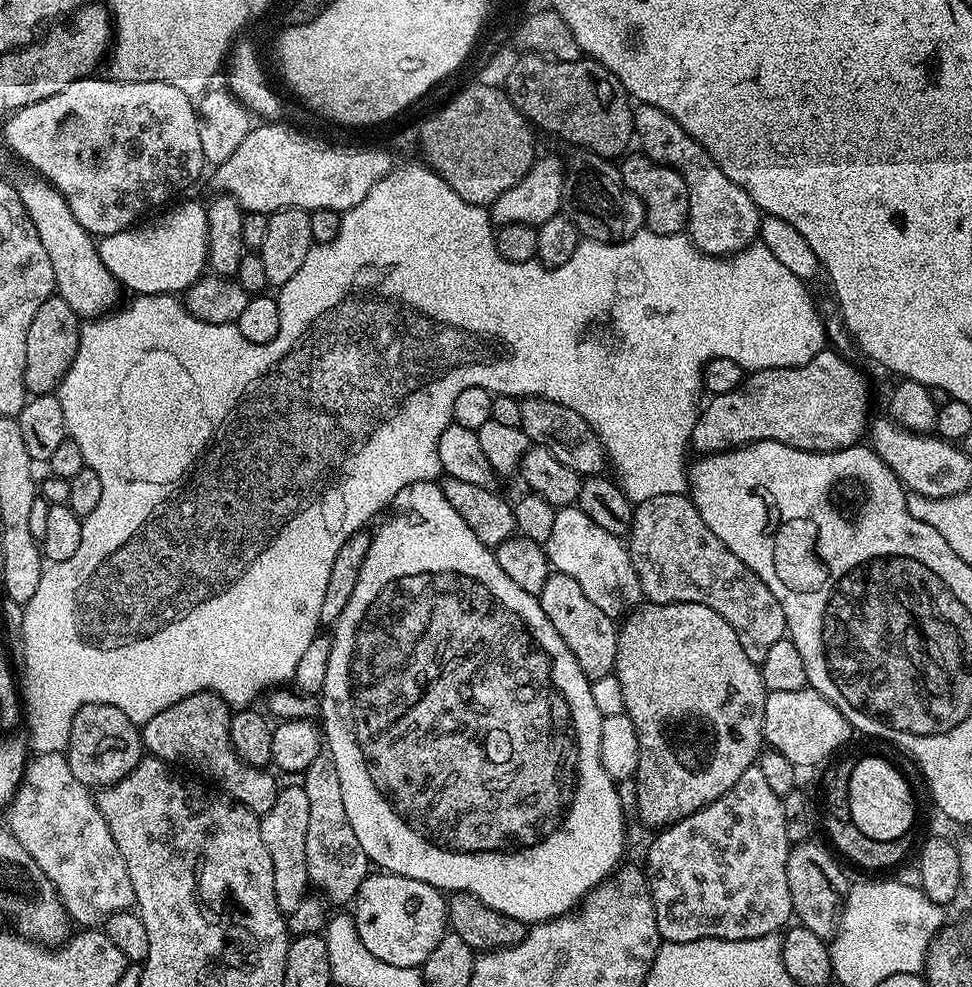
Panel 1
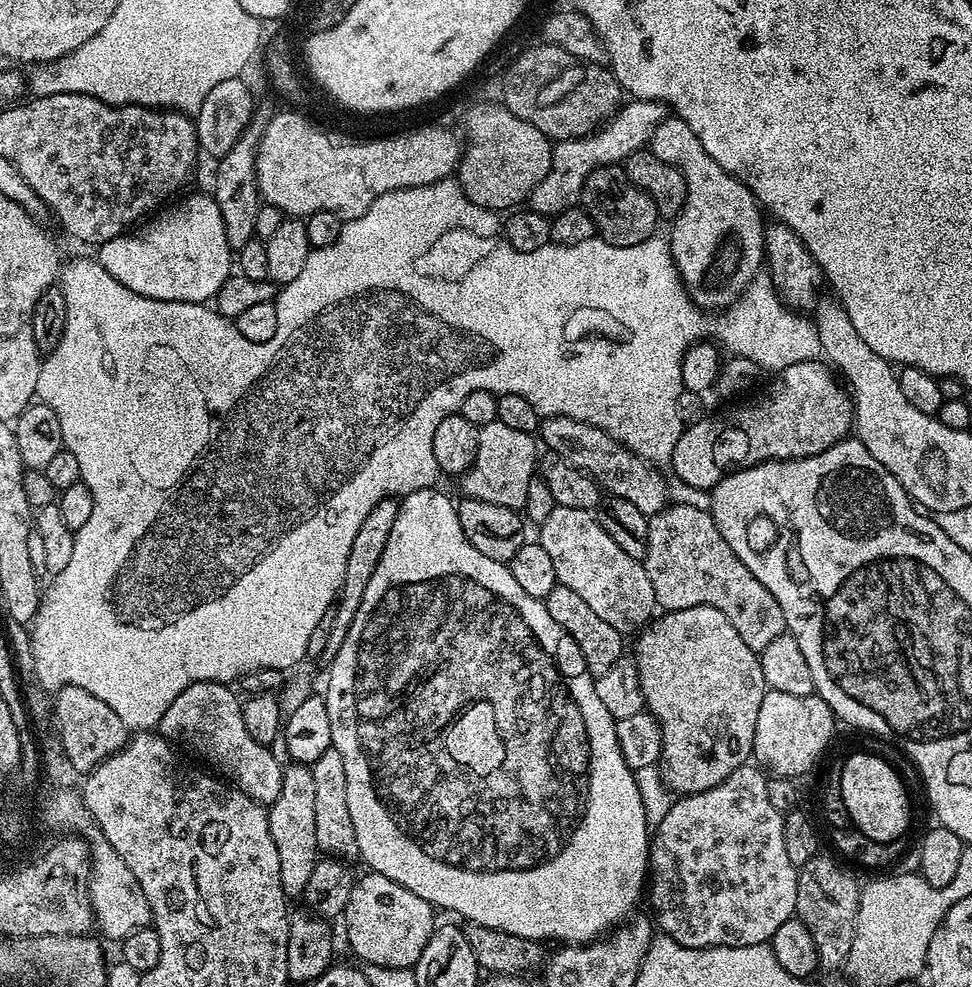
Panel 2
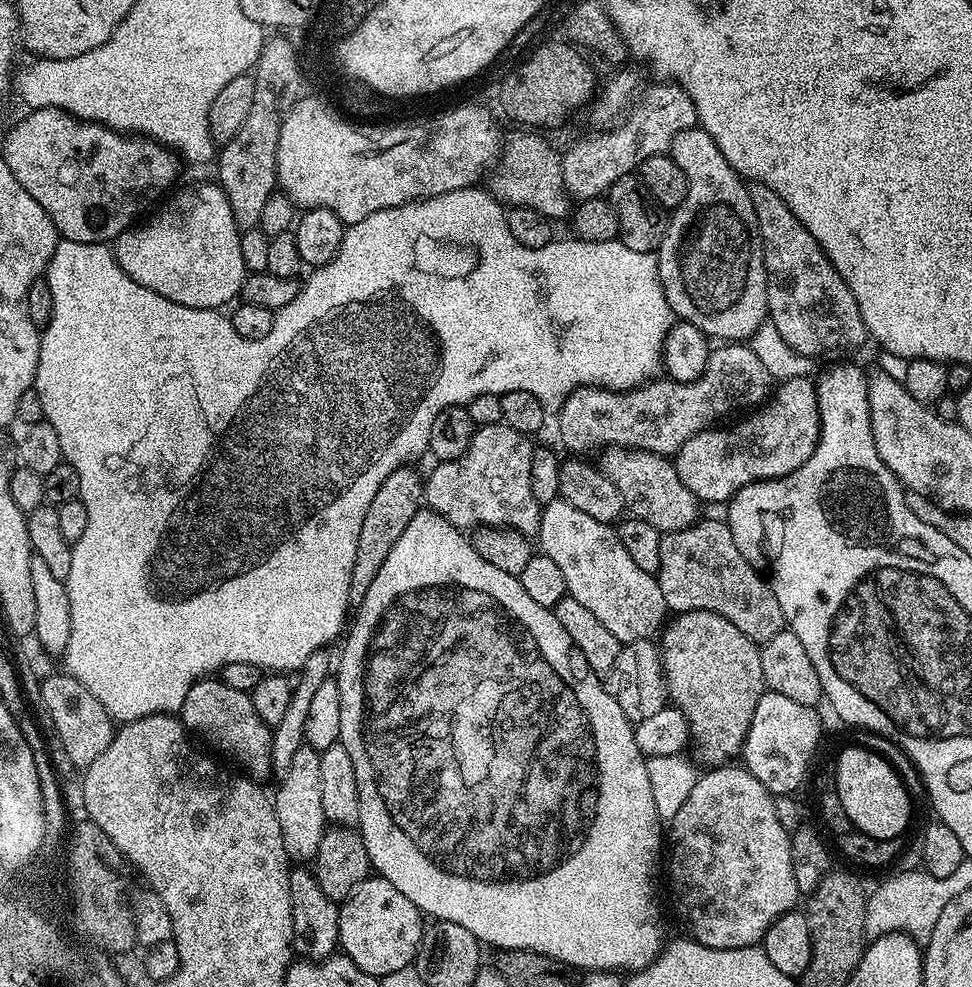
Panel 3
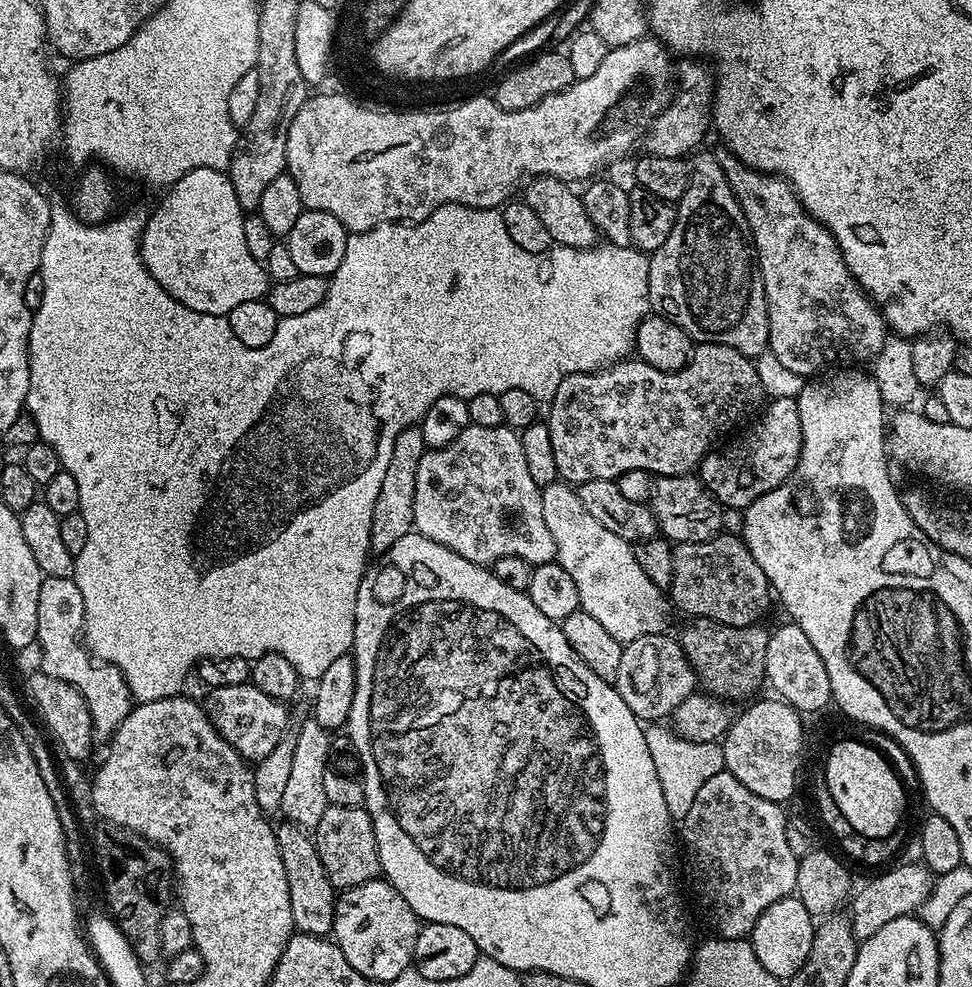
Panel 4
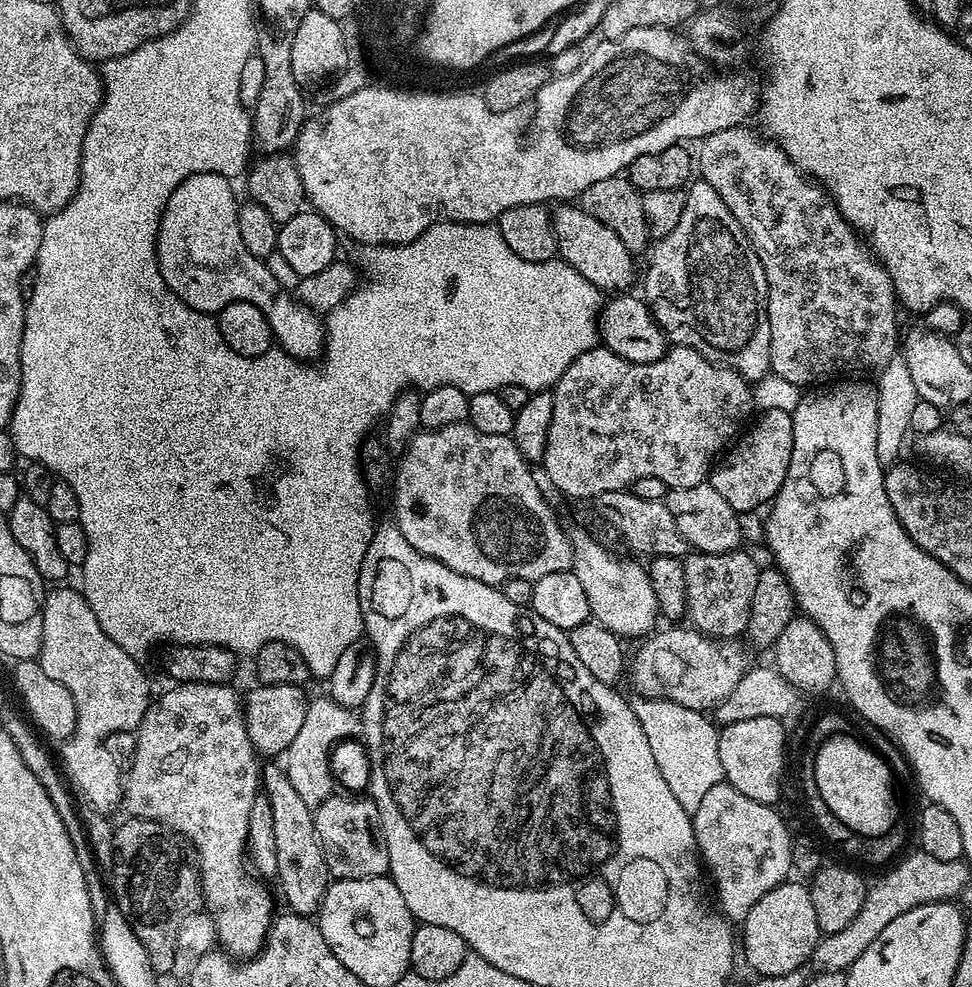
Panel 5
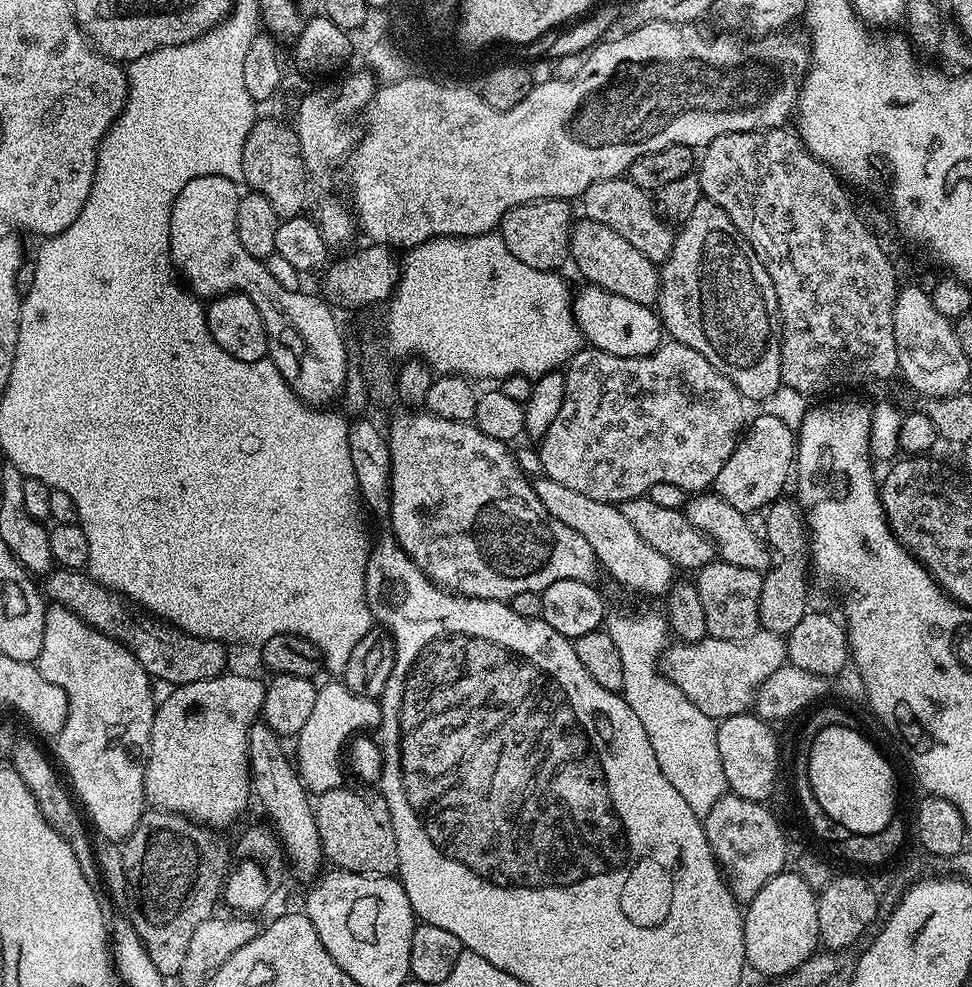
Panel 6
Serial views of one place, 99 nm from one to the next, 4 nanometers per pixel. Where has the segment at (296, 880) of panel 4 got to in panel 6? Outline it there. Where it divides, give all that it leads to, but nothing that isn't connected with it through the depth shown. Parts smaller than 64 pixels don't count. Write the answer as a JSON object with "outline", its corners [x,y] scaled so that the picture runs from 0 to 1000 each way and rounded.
{"outline":[[[271,732],[255,736],[255,773],[257,775],[257,798],[267,805],[267,815],[274,826],[280,830],[279,838],[286,848],[292,869],[298,880],[298,888],[310,892],[313,898],[320,897],[330,887],[329,875],[334,874],[331,853],[327,849],[325,821],[322,807],[309,791],[308,781],[292,763],[290,748]]]}

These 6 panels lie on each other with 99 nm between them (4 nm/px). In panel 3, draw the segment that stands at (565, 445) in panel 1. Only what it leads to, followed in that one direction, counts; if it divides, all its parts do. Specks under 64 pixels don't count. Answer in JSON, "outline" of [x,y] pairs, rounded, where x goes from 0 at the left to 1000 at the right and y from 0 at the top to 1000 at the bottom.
{"outline":[[[628,453],[616,459],[615,473],[618,478],[636,492],[636,501],[640,501],[643,516],[653,526],[669,529],[681,541],[706,537],[717,530],[721,522],[721,508],[717,507],[706,492],[702,492],[702,484],[698,484],[694,469],[686,461]]]}

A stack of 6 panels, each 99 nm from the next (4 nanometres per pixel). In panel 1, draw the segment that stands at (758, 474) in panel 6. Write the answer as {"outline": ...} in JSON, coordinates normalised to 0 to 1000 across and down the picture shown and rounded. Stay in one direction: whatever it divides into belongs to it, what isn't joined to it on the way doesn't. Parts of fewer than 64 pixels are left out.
{"outline":[[[849,355],[843,357],[833,367],[829,367],[825,371],[817,371],[816,373],[784,373],[775,376],[773,379],[766,380],[765,386],[755,395],[751,395],[751,399],[743,399],[742,401],[733,401],[731,404],[723,410],[722,416],[716,422],[716,431],[712,437],[710,447],[711,453],[717,454],[717,459],[731,460],[734,458],[748,458],[751,454],[764,454],[766,450],[775,450],[776,448],[805,448],[814,454],[821,456],[829,456],[830,458],[861,458],[867,454],[879,454],[886,449],[885,446],[890,445],[891,439],[895,434],[895,420],[893,421],[893,385],[872,366],[871,360],[865,359],[859,355]]]}

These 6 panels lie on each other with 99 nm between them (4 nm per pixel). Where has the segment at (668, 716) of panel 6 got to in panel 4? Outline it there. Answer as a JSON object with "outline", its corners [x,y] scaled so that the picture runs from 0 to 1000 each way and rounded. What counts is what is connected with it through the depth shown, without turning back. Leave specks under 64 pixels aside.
{"outline":[[[679,736],[668,737],[665,742],[669,768],[672,769],[672,780],[680,796],[685,821],[692,832],[699,833],[703,831],[706,821],[710,821],[710,816],[723,793],[735,788],[735,784],[746,781],[745,760],[740,753],[710,751],[687,738],[686,742],[683,738],[675,737]]]}

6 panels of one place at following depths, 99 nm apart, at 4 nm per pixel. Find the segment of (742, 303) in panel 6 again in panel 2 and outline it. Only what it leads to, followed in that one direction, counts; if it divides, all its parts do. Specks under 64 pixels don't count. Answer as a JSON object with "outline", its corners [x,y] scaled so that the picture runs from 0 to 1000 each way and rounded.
{"outline":[[[684,117],[683,122],[677,124],[666,149],[677,156],[681,164],[689,164],[689,168],[697,170],[702,180],[706,180],[708,200],[699,219],[690,224],[689,238],[691,260],[700,284],[717,312],[747,313],[783,279],[787,266],[788,230],[784,212],[763,183],[743,172],[743,168],[726,156],[714,132],[710,132],[699,118]]]}

